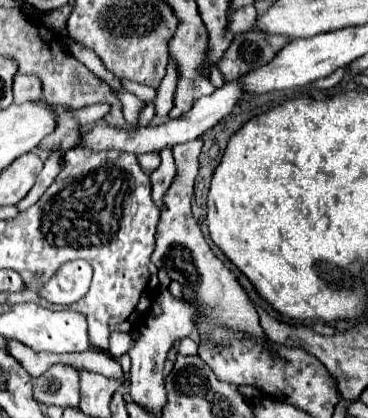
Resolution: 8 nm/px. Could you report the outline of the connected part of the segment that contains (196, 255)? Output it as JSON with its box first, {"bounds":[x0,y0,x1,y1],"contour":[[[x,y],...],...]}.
{"bounds":[150,138,266,342],"contour":[[[202,138],[186,144],[174,146],[174,162],[176,162],[176,176],[170,184],[170,188],[164,194],[164,206],[160,210],[160,220],[156,228],[156,246],[154,254],[150,256],[152,262],[158,268],[166,268],[168,276],[182,284],[184,298],[190,298],[198,302],[204,312],[200,326],[196,330],[198,340],[204,340],[214,326],[228,326],[232,330],[242,330],[258,338],[260,342],[266,342],[264,332],[258,322],[258,312],[252,306],[252,302],[246,296],[246,290],[240,286],[236,276],[230,272],[230,268],[212,252],[210,244],[206,242],[198,220],[190,212],[190,200],[192,200],[192,186],[194,178],[198,174],[198,154],[202,150]]]}

